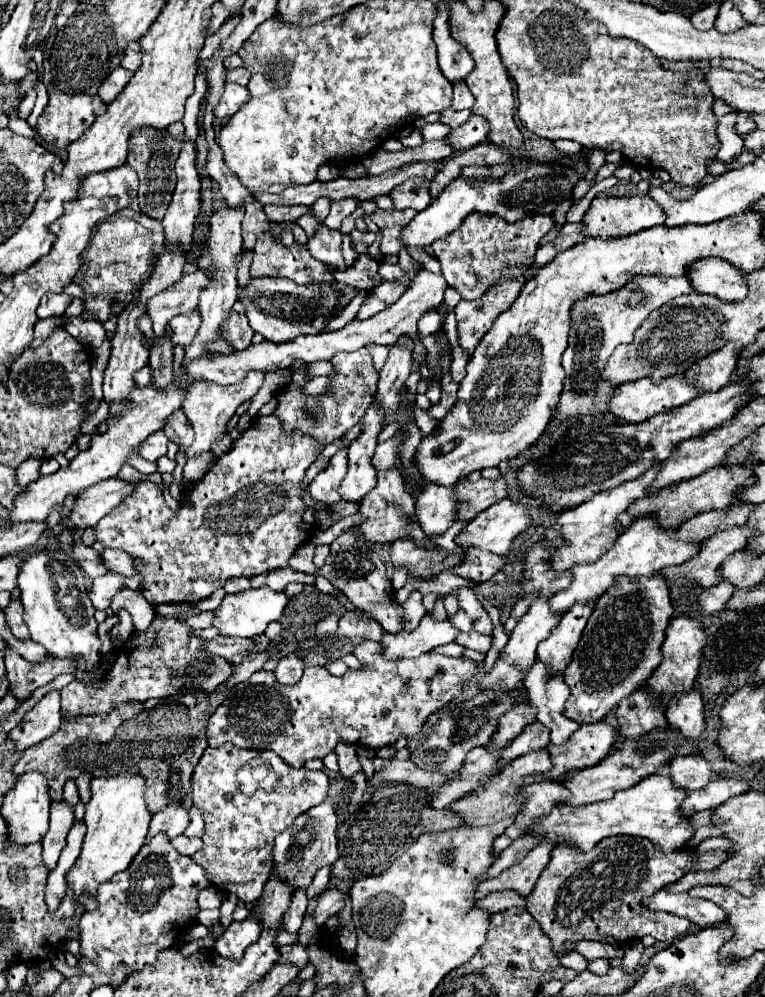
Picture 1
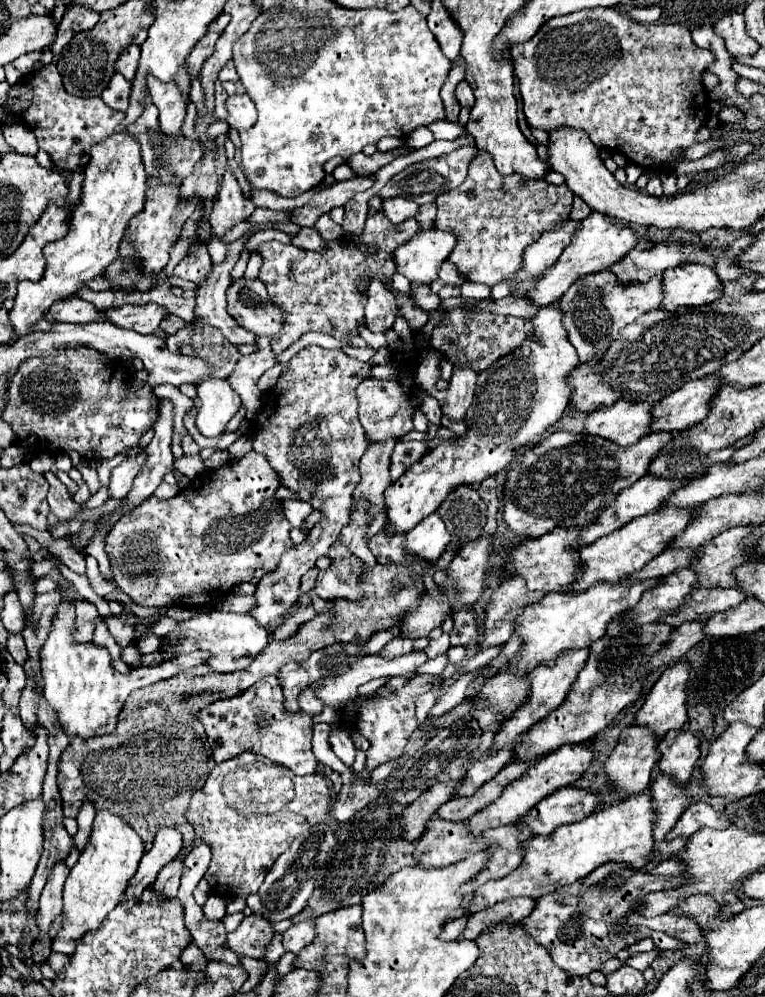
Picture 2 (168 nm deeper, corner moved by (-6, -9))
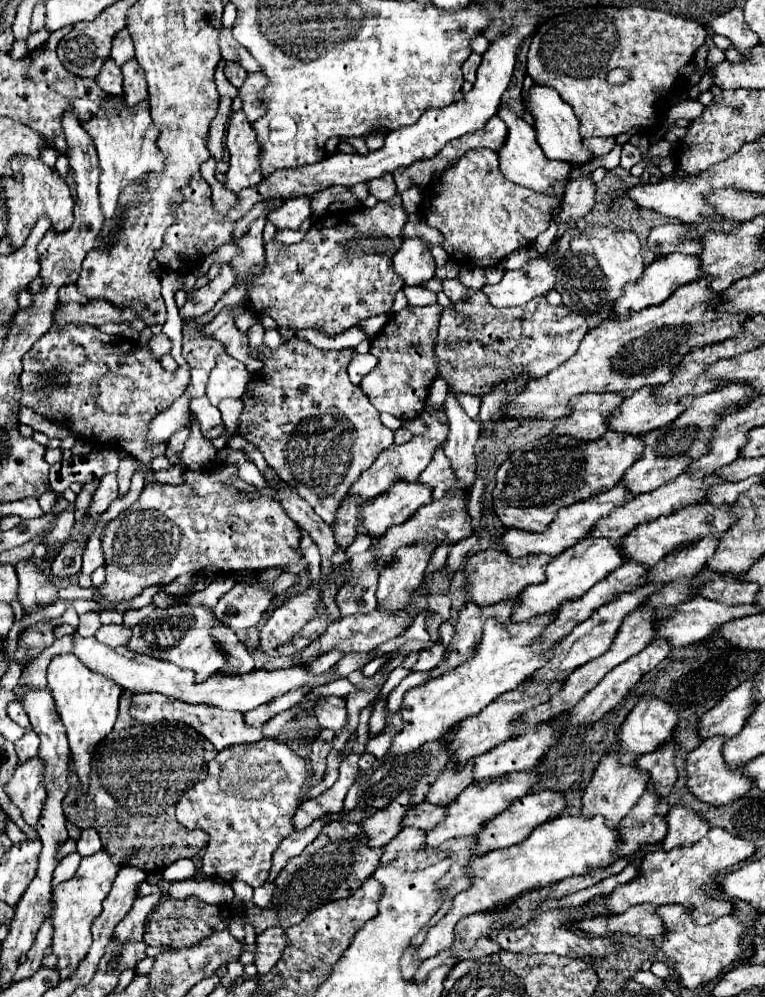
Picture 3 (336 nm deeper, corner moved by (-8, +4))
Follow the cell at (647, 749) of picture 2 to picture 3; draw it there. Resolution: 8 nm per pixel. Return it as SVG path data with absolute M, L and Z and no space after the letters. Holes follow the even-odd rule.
M614 752L606 754L600 762L600 766L596 768L594 778L590 780L588 788L584 790L582 796L582 818L594 818L594 816L604 816L606 826L616 828L620 824L620 820L632 810L632 806L638 802L638 798L642 796L642 792L648 786L648 774L640 774L640 770L636 770L636 766L620 766L618 758Z

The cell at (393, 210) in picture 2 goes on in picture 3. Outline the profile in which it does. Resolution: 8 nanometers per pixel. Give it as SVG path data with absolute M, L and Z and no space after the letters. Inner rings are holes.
M388 172L388 174L382 174L380 178L370 180L368 192L370 192L372 196L376 196L378 200L388 200L388 198L392 198L392 196L396 194L396 184L394 184L392 174Z

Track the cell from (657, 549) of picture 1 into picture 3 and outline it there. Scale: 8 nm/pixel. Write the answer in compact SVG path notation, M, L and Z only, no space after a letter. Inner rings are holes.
M548 614L536 616L530 622L506 626L496 624L496 620L488 620L482 628L482 640L476 648L476 654L470 660L406 692L400 708L402 730L394 736L386 760L414 752L428 740L440 740L452 726L456 726L468 716L476 716L480 710L484 710L484 706L488 706L488 702L496 700L500 694L516 690L518 684L524 682L528 676L532 676L544 664L544 658L548 658L548 652L536 654L530 648L548 624L550 624Z

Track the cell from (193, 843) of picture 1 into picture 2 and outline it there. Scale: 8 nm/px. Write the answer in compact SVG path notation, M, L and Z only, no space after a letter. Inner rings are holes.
M176 857L168 865L164 865L164 869L158 873L158 879L154 885L158 887L158 891L162 891L162 895L176 895L182 871L184 871L184 859Z

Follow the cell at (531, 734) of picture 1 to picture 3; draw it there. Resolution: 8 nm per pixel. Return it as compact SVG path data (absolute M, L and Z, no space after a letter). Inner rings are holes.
M420 802L408 810L408 814L404 816L400 826L402 828L410 826L410 828L428 832L428 830L432 830L432 826L436 826L436 822L444 820L444 814L446 814L444 806L432 806L430 802Z

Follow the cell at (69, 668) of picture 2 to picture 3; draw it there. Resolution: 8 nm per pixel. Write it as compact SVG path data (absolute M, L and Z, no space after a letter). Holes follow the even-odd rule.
M62 654L56 656L48 666L48 688L52 692L56 712L60 716L60 722L64 724L70 740L70 754L72 762L80 780L80 794L88 792L88 778L90 778L90 762L96 752L96 746L112 732L116 716L118 716L118 700L120 700L120 688L116 682L104 678L102 674L96 674L88 670L74 654Z

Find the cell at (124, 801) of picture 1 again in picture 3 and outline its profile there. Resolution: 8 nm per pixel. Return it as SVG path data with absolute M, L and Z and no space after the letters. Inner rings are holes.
M96 852L92 856L82 858L82 864L74 878L62 882L60 886L56 886L52 890L52 902L54 902L52 952L58 958L56 972L62 980L72 976L76 972L76 966L80 964L80 960L88 954L88 948L92 944L90 926L96 920L96 916L100 916L102 900L108 896L118 870L120 870L120 866L110 860L108 852Z

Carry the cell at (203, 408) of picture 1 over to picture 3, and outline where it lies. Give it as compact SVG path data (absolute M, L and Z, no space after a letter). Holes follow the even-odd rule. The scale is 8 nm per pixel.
M224 352L224 354L220 354L220 358L210 374L210 380L206 386L206 396L210 398L210 402L214 406L218 406L218 402L224 398L240 398L244 394L244 388L250 382L250 378L252 378L252 374L246 370L246 366L240 360L232 358Z

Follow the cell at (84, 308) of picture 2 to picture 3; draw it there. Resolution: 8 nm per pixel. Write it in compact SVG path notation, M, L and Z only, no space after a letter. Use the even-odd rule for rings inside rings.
M68 284L68 286L62 286L58 290L58 298L64 302L64 300L72 300L72 302L78 302L78 304L86 304L88 300L78 292L76 284Z

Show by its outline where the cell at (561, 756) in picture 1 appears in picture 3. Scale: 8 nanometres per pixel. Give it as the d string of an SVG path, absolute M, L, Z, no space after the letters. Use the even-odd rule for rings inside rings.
M536 770L530 772L514 772L514 774L506 774L498 780L488 780L488 782L480 782L480 784L470 784L458 798L456 802L452 802L452 806L448 806L446 818L442 822L438 822L428 834L426 834L426 842L424 846L428 848L436 848L440 846L444 840L450 838L462 838L462 836L474 836L480 826L494 818L496 814L504 812L508 808L508 804L512 804L516 798L522 798L528 794L528 790L538 782L538 774Z

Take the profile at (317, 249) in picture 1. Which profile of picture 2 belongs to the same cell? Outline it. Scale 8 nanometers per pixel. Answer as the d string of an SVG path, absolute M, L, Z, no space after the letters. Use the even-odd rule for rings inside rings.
M302 227L300 233L292 239L292 243L298 245L298 247L302 247L302 249L310 249L310 251L318 251L318 253L326 251L326 243L320 237L320 233L314 231L314 229L310 229L310 227Z

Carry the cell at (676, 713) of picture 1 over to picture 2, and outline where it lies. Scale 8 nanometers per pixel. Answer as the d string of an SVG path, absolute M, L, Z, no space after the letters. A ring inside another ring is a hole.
M686 729L668 731L660 741L660 753L658 767L666 775L676 777L678 783L686 783L700 759L700 737Z

